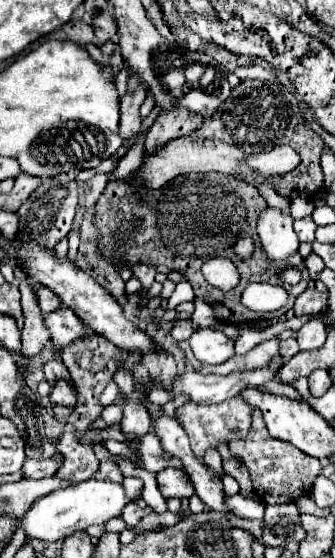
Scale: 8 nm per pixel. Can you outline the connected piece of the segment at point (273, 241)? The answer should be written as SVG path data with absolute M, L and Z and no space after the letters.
M263 209L257 221L257 233L265 253L275 263L285 263L299 249L299 239L293 231L293 217L279 209Z

